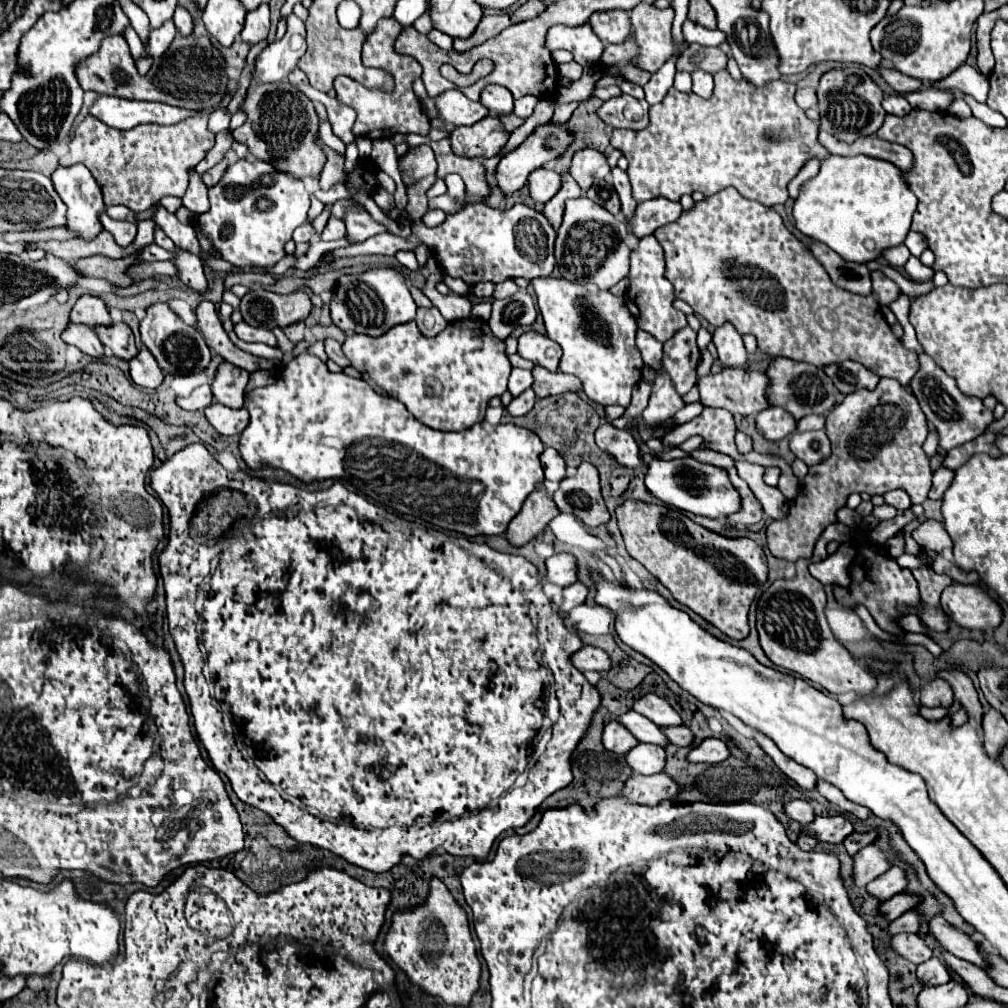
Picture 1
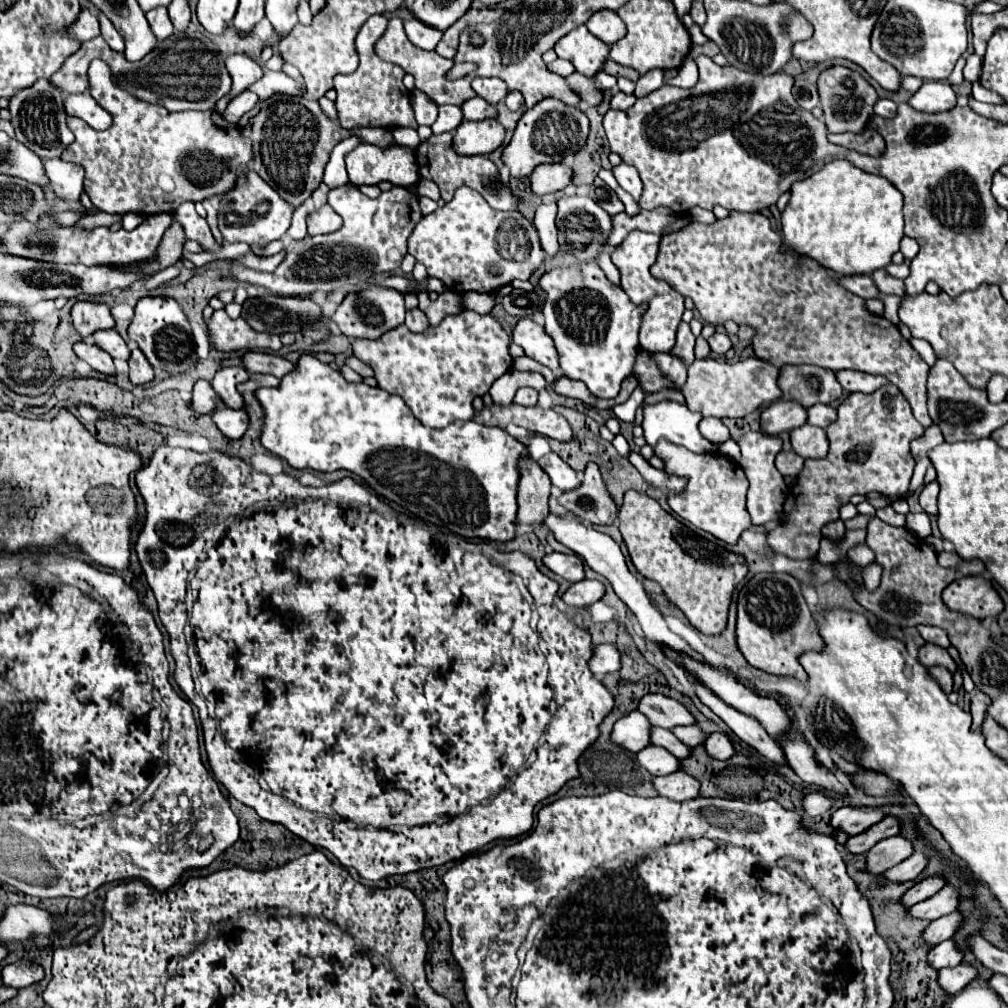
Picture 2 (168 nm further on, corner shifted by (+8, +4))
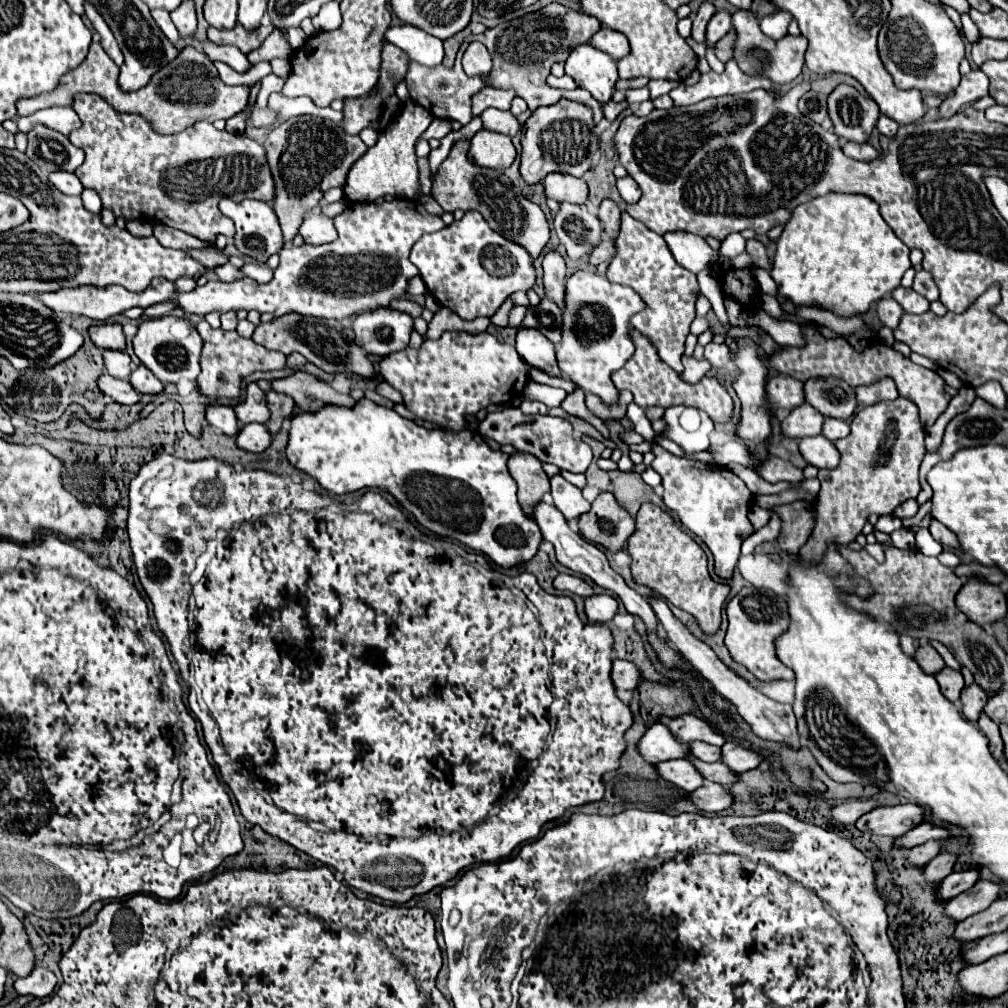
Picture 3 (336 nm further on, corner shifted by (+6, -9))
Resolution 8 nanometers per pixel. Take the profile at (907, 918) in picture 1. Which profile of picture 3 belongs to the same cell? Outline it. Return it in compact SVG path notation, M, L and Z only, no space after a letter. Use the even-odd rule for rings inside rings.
M979 880L973 888L963 892L961 896L947 900L943 914L955 922L961 922L967 916L973 916L985 910L997 896L999 896L999 884L989 880Z

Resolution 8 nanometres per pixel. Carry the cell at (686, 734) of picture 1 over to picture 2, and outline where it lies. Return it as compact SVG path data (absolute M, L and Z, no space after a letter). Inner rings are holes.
M689 725L689 727L675 727L673 733L687 745L687 747L697 747L707 741L707 733L699 725Z

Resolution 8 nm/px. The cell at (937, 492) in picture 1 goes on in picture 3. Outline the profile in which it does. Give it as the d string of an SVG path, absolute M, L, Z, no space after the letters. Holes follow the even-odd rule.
M931 520L931 524L929 524L929 532L931 532L931 536L937 540L937 542L941 542L943 546L951 546L951 548L959 548L959 544L957 544L957 538L953 536L953 532L947 528L947 526L943 526L939 520Z

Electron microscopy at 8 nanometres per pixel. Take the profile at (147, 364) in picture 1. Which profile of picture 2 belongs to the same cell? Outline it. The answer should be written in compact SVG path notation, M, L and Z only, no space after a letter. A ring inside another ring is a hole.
M133 349L131 359L129 359L129 379L131 379L131 383L133 385L147 385L149 381L153 381L153 377L155 377L153 367L147 363L141 349Z

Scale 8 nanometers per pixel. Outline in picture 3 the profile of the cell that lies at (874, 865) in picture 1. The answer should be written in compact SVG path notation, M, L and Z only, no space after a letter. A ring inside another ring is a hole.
M929 840L921 846L913 846L911 850L907 850L905 860L911 862L913 866L919 866L919 864L925 866L929 860L933 860L939 854L939 850L941 850L941 842L939 840Z

